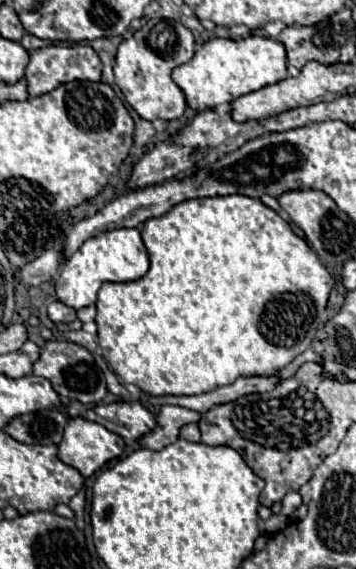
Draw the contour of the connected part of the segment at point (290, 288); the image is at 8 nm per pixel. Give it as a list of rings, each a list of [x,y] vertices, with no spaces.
[[[226,195],[226,197],[202,197],[202,199],[188,199],[174,205],[168,213],[148,219],[142,227],[142,241],[150,255],[150,269],[142,279],[130,283],[104,283],[98,291],[96,301],[96,325],[98,325],[98,343],[104,349],[106,361],[114,367],[116,375],[122,383],[132,383],[150,395],[200,395],[208,393],[214,387],[230,385],[238,377],[252,377],[252,375],[274,375],[284,369],[296,355],[304,353],[320,323],[326,315],[328,295],[334,287],[334,279],[328,269],[320,263],[318,255],[310,249],[310,245],[298,237],[290,223],[284,221],[274,209],[266,207],[260,199],[252,199],[246,195]]]

